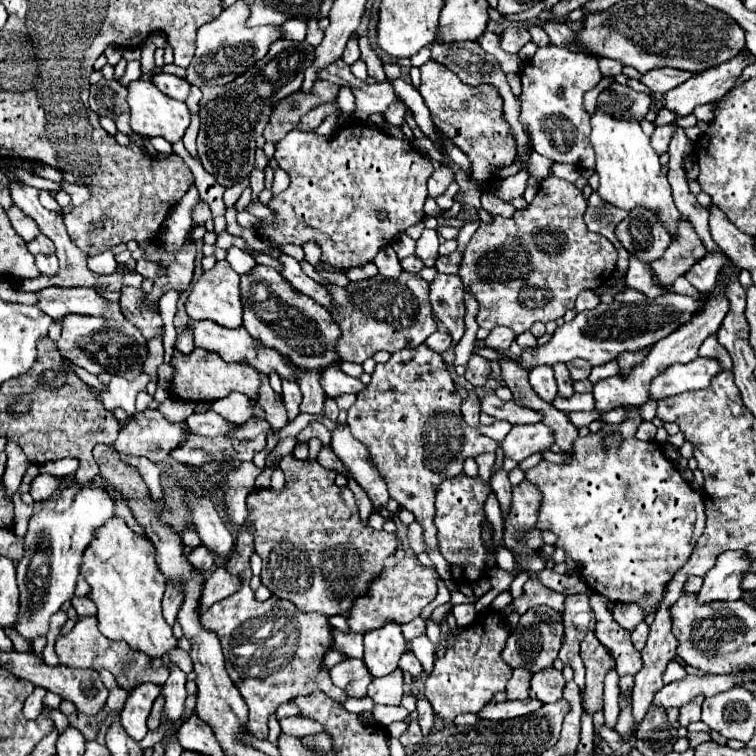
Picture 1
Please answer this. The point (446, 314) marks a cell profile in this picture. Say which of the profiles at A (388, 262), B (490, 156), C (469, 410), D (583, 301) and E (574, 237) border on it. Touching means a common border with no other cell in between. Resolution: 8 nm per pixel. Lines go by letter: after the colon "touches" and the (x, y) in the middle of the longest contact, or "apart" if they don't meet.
A: apart
B: apart
C: apart
D: apart
E: touches (462, 282)

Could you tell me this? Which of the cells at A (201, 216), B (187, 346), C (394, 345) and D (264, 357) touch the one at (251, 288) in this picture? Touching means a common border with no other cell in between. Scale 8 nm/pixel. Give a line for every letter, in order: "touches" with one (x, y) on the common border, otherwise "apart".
A: apart
B: apart
C: touches (339, 334)
D: touches (266, 345)

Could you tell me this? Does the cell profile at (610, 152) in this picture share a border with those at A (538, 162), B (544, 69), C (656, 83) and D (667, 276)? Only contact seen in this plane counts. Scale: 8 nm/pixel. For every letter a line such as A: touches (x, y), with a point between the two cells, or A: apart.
A: apart
B: touches (590, 142)
C: apart
D: touches (677, 228)

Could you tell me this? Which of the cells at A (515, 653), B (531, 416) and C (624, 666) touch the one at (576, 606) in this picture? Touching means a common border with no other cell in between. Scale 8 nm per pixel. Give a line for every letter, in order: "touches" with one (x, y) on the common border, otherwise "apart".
A: touches (563, 624)
B: apart
C: touches (593, 612)

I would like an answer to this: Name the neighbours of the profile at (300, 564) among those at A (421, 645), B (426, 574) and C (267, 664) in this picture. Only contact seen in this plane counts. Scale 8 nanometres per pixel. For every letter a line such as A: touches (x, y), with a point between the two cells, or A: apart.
A: apart
B: touches (367, 590)
C: touches (297, 608)

